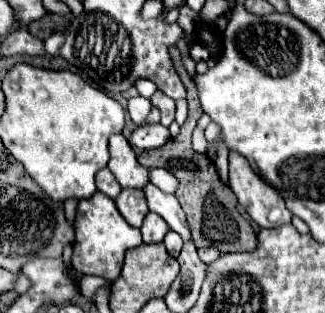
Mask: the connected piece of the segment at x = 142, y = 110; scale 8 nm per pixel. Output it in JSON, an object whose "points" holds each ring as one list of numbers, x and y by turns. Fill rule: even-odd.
{"points":[[131,96,129,98,129,104,127,104,127,110,129,110,129,116,131,120,139,126,139,124,145,124,151,110,153,110,153,104,149,98,143,98,143,96]]}

